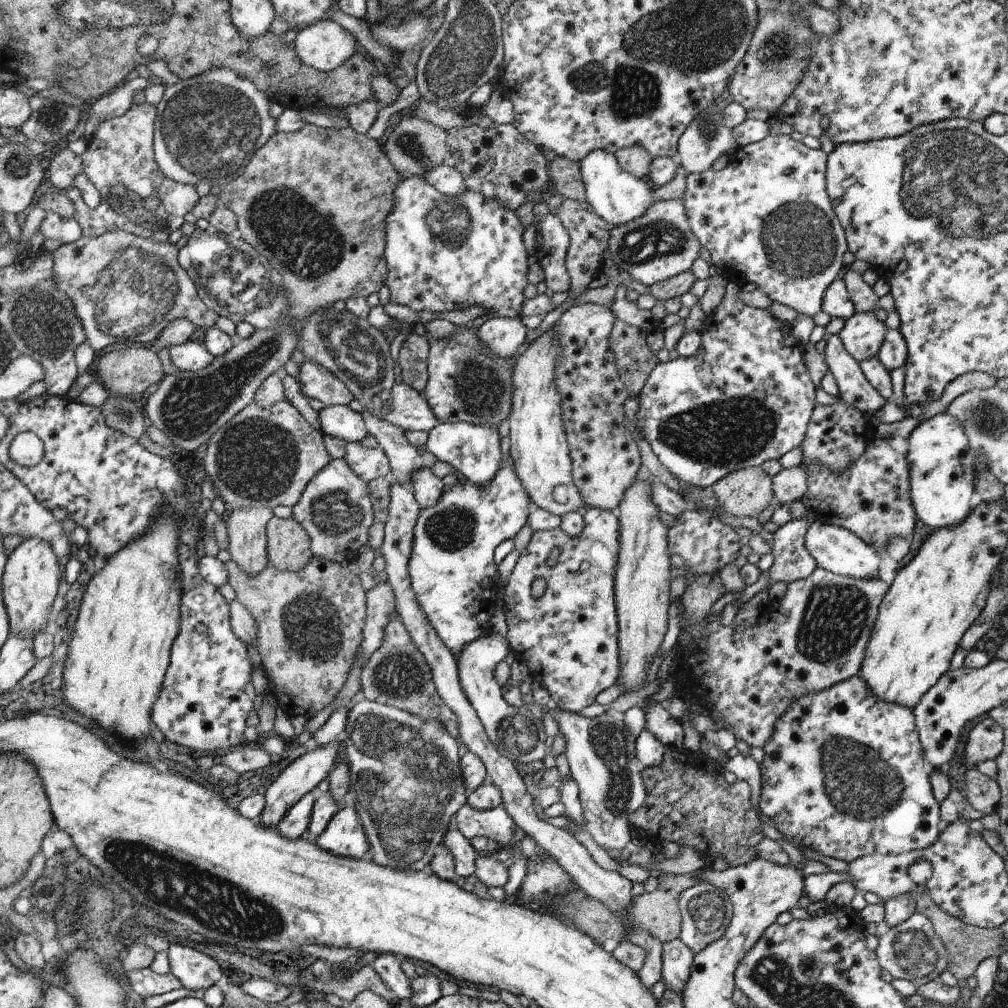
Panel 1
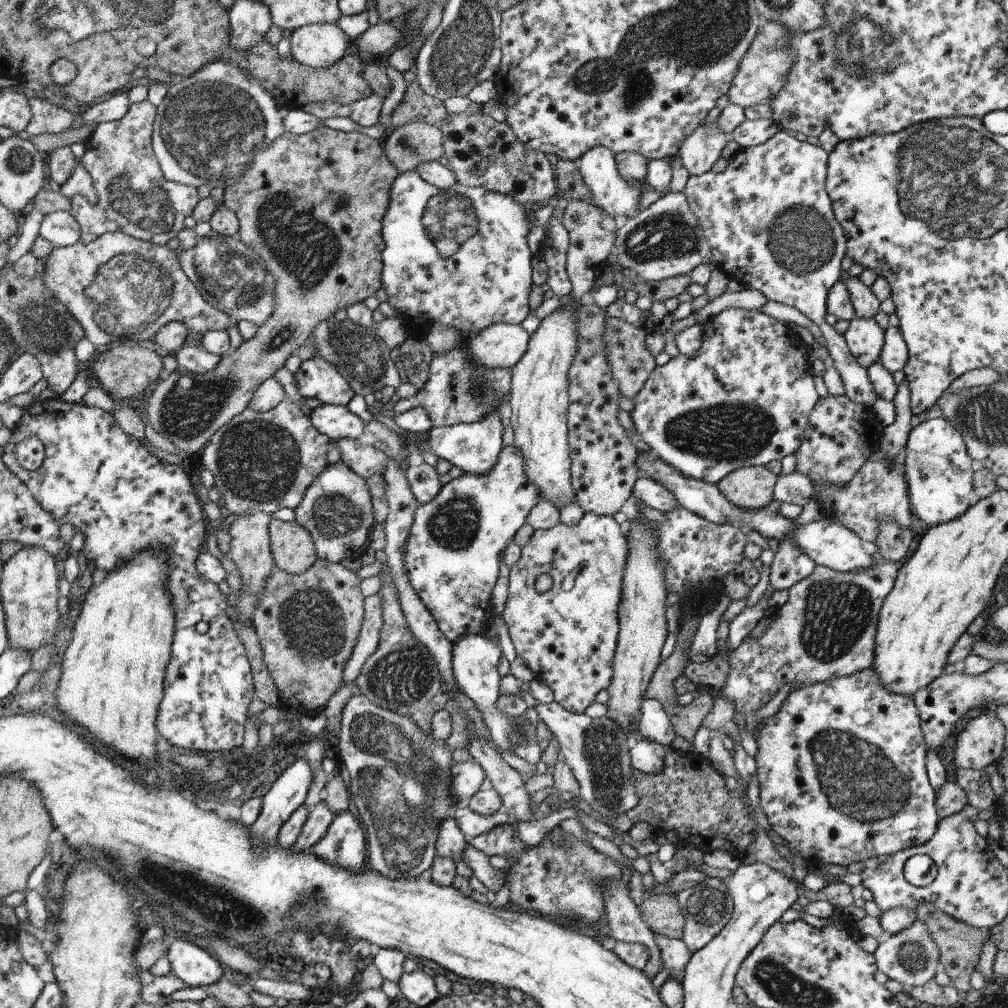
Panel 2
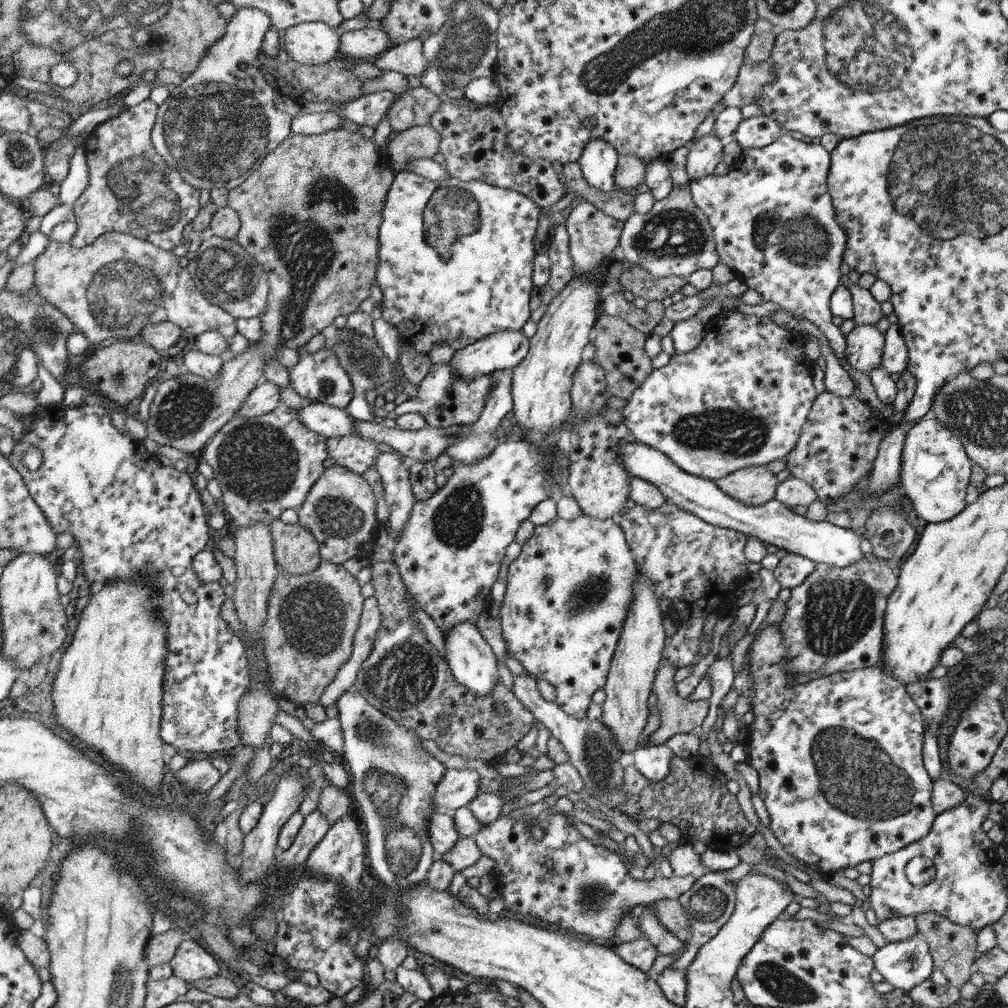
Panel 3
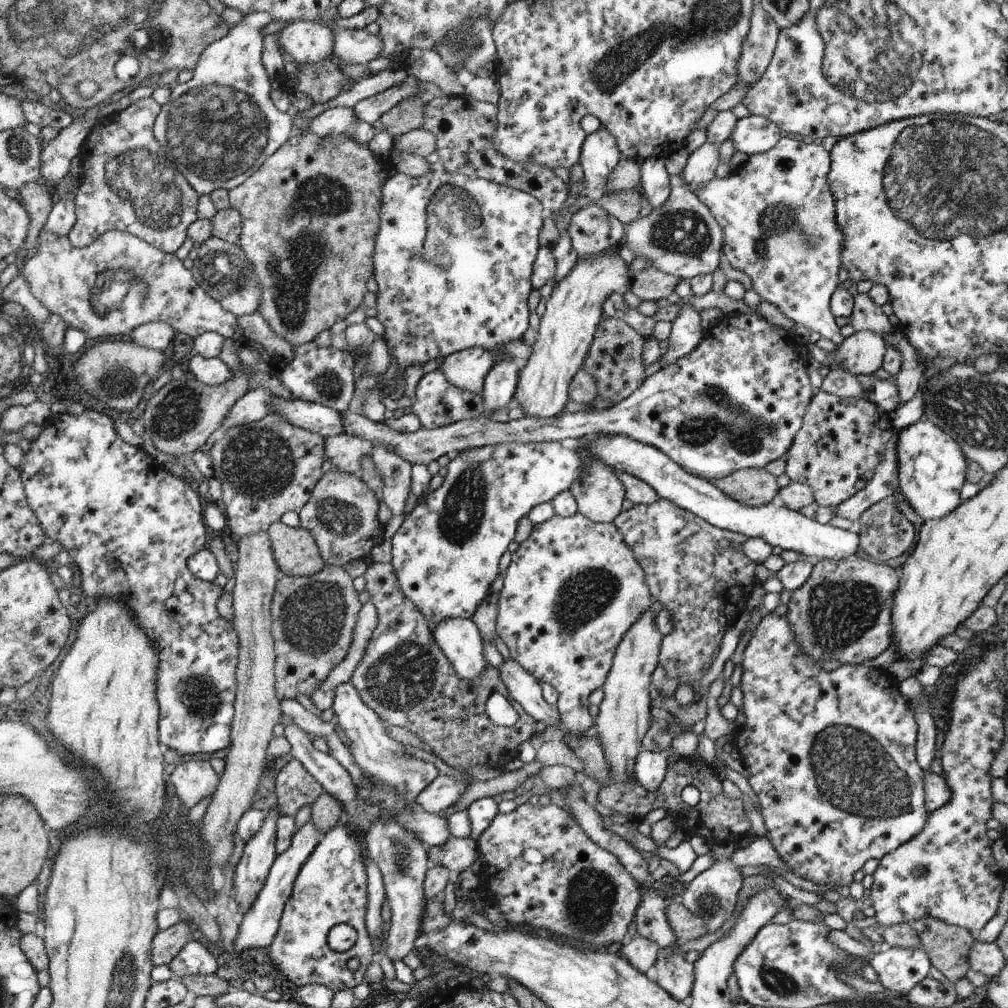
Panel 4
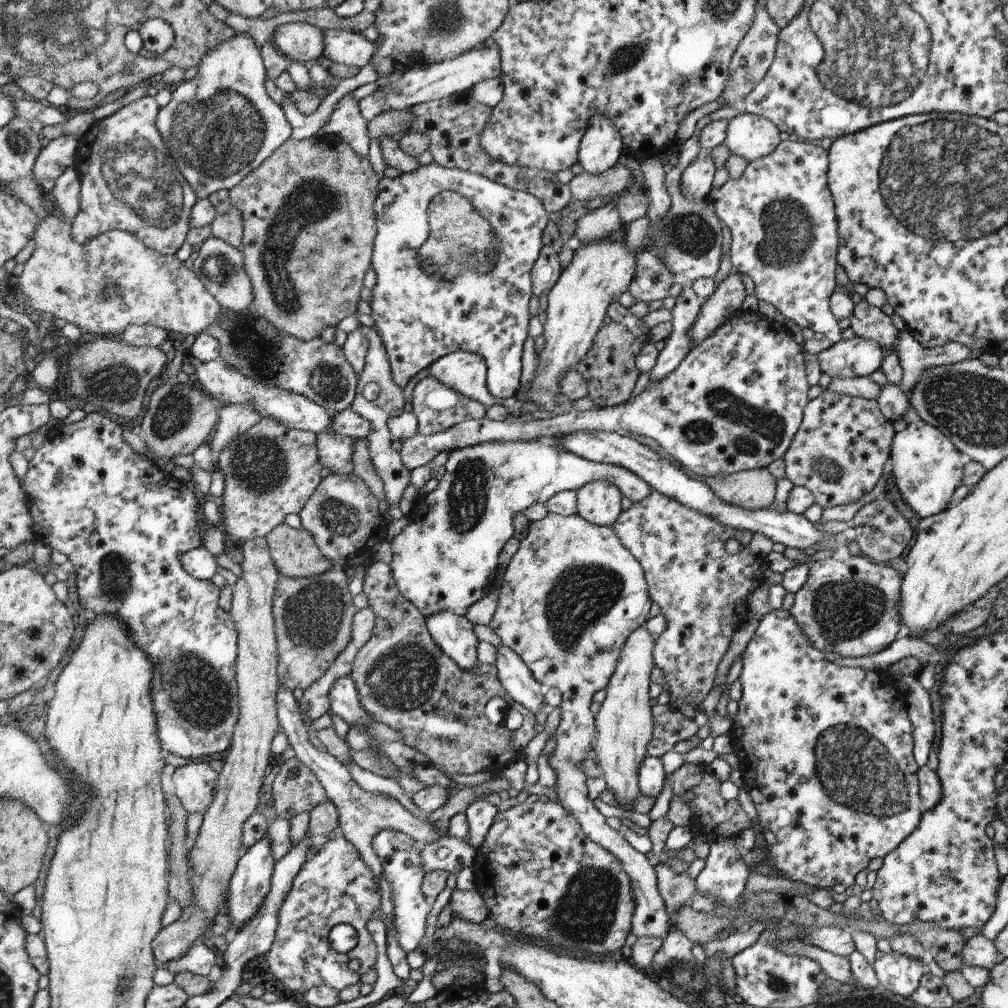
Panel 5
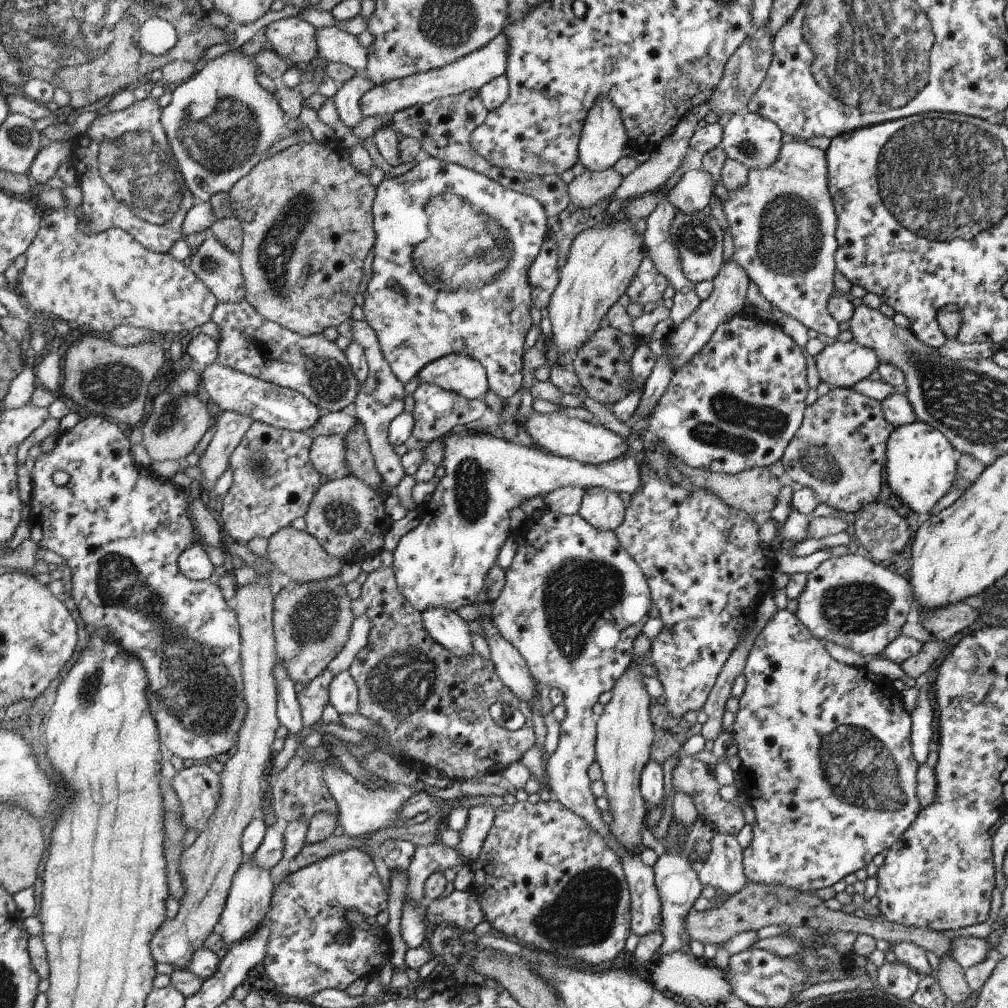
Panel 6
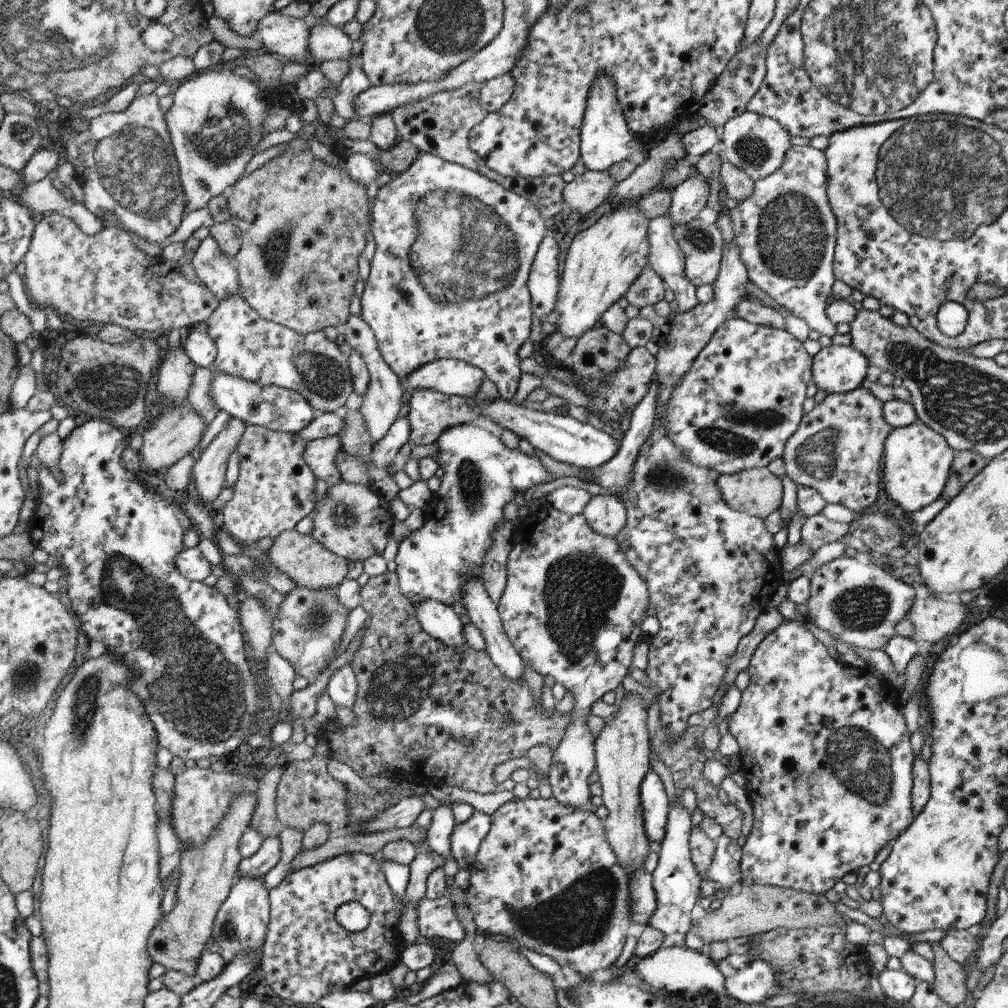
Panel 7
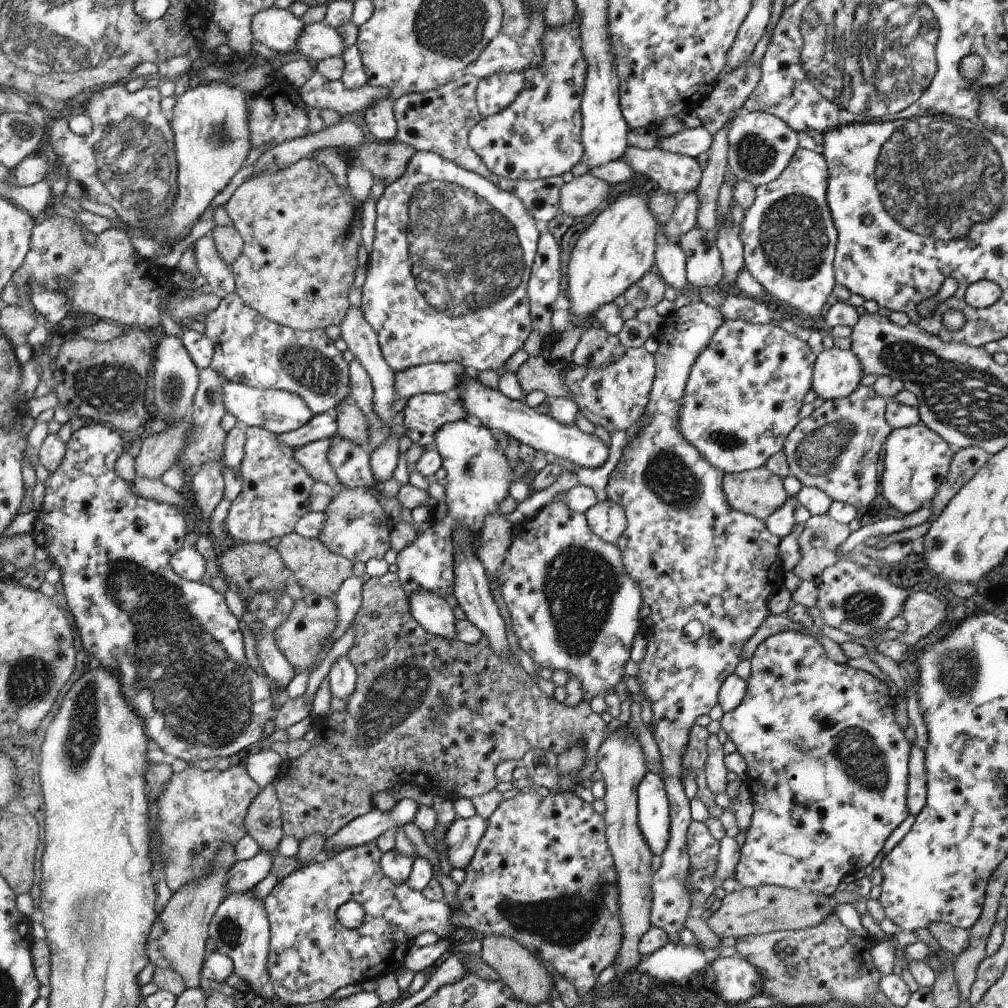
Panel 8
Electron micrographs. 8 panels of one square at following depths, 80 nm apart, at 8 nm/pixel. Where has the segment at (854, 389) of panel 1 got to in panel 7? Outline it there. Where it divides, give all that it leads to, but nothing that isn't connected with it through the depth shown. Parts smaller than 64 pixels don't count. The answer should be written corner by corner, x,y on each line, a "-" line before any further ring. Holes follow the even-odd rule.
790,146
786,150
784,156
784,162
782,166
766,176
766,178
760,178
760,180
754,181
753,193
745,200
740,200
738,207
728,210
728,215
731,218
732,225
734,226
735,244
738,244
738,250
740,250
740,260
743,260
743,264
747,266
748,279
754,283
762,292
766,293
769,297
774,299
779,305
783,306
792,313
795,317
802,319
810,330
820,333
820,335
833,338
837,332
837,327
830,322
830,318
826,316
826,308
831,301
832,286
835,282
833,272
833,258
835,254
836,246
836,232
838,224
836,216
830,208
830,202
827,194
828,176
827,176
827,161
824,155
824,151
816,150
810,146

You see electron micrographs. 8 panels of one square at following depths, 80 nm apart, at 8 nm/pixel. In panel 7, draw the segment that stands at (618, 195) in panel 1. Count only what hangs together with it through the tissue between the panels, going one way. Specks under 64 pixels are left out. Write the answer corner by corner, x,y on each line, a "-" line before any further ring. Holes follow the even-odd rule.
600,74
600,78
592,84
586,114
583,116
582,155
580,156
582,162
588,171
606,171
614,164
627,160
639,149
640,143
628,129
622,105
616,98
616,86
612,76

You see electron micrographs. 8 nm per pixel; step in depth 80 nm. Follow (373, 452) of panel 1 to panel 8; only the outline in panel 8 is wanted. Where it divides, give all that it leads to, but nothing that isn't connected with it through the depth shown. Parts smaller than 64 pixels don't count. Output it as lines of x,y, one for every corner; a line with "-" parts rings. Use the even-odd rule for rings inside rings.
321,439
312,442
296,449
295,456
299,460
299,464
303,465
304,469
311,474
313,480
322,481
337,492
342,485
334,466
331,465
332,443
332,439

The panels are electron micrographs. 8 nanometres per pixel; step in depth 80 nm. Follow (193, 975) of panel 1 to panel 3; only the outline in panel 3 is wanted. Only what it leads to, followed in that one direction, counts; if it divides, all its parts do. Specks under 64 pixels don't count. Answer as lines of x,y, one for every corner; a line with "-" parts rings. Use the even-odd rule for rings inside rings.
190,939
181,943
169,965
174,975
191,986
194,981
218,975
221,964
210,950
205,950
196,940

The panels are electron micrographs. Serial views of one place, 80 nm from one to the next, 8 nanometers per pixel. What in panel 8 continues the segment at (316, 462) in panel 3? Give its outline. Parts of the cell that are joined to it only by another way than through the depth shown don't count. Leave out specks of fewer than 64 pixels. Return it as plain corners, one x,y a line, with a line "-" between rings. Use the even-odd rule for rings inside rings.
257,427
245,428
245,434
244,457
239,469
243,478
242,490
232,501
223,525
232,543
266,544
271,538
282,539
285,535
295,531
296,524
308,514
308,496
310,496
310,488
314,480
304,466
299,464
295,456
296,449
280,441
278,435

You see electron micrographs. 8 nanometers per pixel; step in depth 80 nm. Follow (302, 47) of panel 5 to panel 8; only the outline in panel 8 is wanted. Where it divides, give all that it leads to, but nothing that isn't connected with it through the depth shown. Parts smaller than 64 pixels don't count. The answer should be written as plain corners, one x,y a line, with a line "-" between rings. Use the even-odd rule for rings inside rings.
275,7
259,12
251,24
255,40
277,51
283,59
298,55
298,47
306,26
290,13

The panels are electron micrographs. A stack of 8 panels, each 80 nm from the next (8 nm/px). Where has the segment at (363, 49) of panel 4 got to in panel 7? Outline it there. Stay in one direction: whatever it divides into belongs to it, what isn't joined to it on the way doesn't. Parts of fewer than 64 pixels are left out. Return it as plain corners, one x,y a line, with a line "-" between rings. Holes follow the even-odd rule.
313,24
311,39
308,42
310,55
314,60
325,61
347,60
354,58
352,54
352,38
347,36
340,27
332,24

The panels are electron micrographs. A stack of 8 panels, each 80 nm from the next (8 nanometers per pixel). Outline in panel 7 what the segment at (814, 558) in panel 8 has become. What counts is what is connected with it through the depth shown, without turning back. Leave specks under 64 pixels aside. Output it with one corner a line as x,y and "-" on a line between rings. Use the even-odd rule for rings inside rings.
818,514
808,517
802,526
802,539
800,543
806,544
813,555
824,544
839,542
846,534
850,534
850,526
845,523
833,522
826,516

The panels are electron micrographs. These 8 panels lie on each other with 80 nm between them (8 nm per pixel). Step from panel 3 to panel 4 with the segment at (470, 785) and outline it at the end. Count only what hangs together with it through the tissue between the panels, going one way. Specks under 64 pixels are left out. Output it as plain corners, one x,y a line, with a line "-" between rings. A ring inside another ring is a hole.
439,775
418,798
418,805
429,813
442,813
453,805
469,784
450,776

